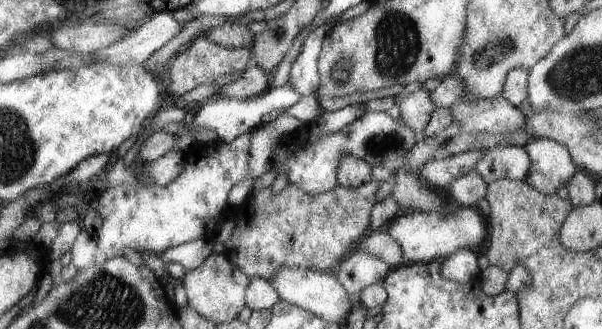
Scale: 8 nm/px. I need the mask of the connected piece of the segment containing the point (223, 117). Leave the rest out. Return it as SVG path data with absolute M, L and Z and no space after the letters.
M287 82L278 87L268 87L263 94L249 100L239 100L223 96L209 98L205 105L198 107L193 112L191 124L186 124L181 132L174 134L176 148L185 154L197 145L197 140L192 133L194 129L214 130L218 134L219 140L229 142L237 135L260 127L261 118L265 114L269 114L269 112L285 112L298 100L301 100L301 97L301 94L292 87L292 84Z

